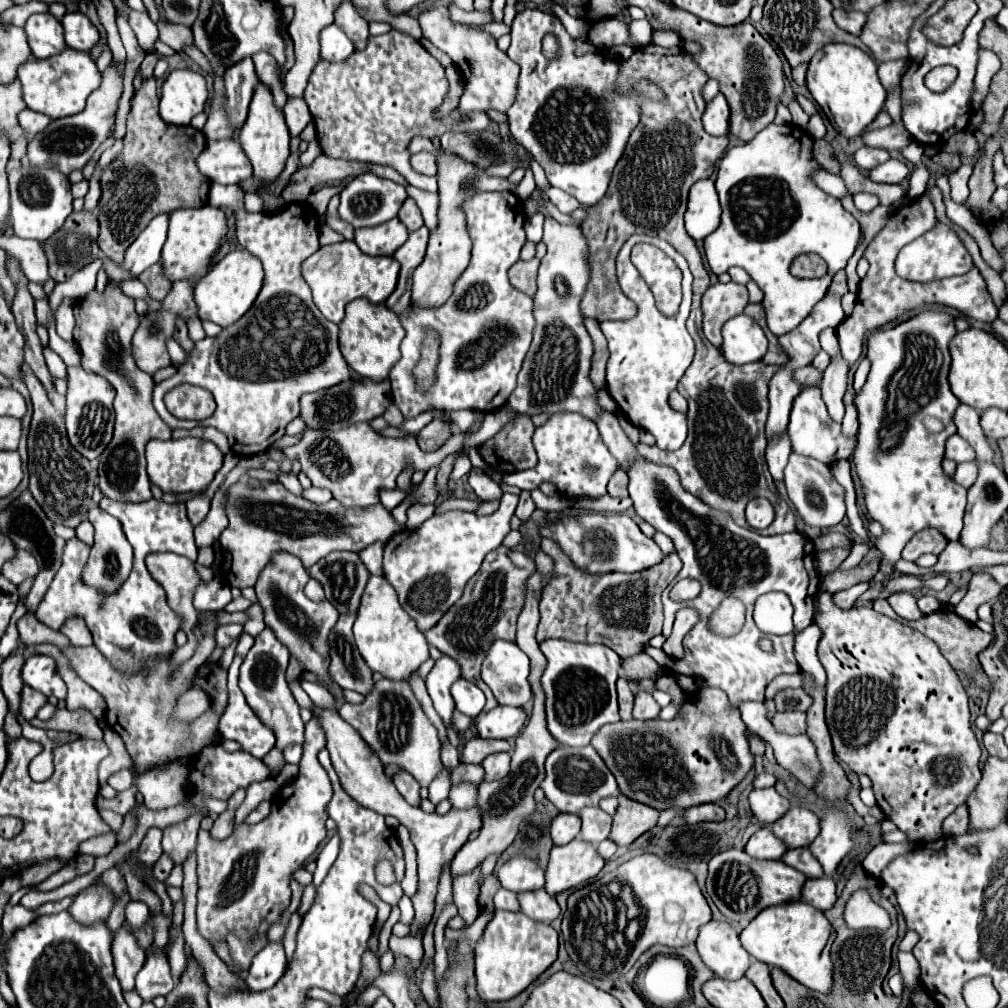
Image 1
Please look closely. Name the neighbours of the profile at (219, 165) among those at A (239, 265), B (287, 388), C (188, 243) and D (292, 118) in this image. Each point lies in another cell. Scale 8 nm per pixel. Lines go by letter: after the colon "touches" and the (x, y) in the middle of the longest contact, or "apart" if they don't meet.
A: apart
B: touches (224, 184)
C: apart
D: apart

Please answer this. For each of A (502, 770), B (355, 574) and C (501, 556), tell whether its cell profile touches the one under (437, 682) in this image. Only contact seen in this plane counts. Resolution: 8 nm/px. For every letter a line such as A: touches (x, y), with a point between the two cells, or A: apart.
A: apart
B: apart
C: touches (456, 661)

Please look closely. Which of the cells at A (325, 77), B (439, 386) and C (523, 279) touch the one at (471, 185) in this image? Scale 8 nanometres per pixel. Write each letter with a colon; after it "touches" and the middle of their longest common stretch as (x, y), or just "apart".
A: touches (437, 183)
B: touches (471, 247)
C: apart

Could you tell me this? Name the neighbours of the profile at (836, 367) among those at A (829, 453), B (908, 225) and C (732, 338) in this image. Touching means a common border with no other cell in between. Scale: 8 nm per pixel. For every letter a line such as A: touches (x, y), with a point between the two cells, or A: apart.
A: touches (826, 408)
B: touches (846, 361)
C: apart

